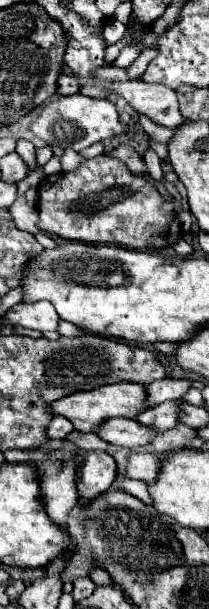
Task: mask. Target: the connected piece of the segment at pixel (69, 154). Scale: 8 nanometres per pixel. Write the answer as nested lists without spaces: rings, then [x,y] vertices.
[[[65,149],[63,157],[61,157],[61,167],[63,171],[73,171],[73,169],[77,169],[83,161],[85,161],[83,155],[75,153],[73,149]]]

